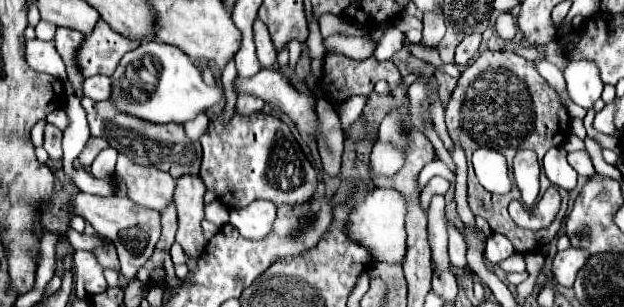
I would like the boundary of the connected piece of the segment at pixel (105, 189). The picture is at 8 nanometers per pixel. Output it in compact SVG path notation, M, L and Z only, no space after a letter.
M65 165L65 173L73 179L73 183L79 187L79 191L85 191L85 193L93 193L93 195L113 195L113 183L107 183L107 181L101 181L101 179L95 179L87 169L75 169L73 165Z

